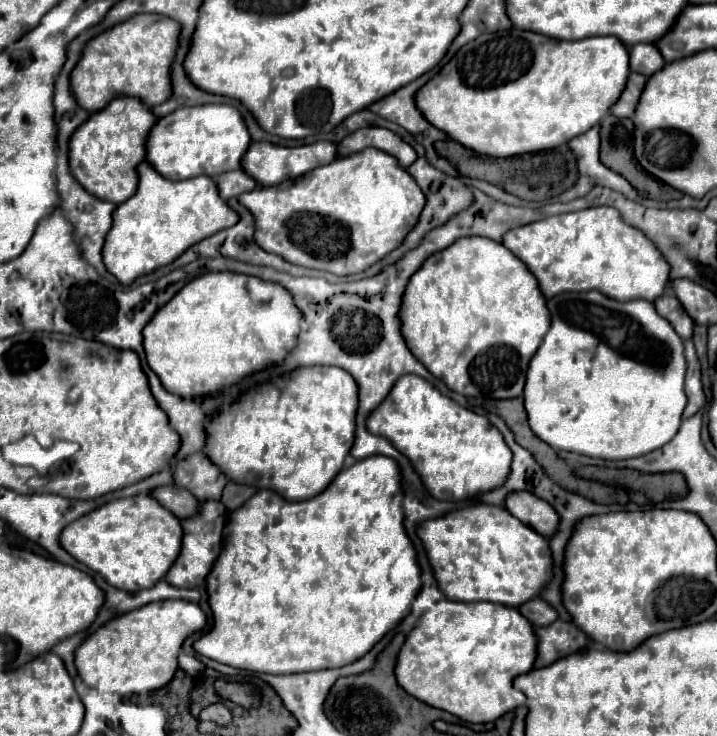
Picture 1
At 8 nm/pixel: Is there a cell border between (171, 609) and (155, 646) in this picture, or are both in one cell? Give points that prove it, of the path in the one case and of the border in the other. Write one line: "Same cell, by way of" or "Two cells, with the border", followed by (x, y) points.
Same cell, by way of (151, 635)

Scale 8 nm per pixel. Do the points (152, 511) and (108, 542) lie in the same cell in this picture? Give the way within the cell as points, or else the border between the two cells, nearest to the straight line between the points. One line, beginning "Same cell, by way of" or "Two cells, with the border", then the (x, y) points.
Same cell, by way of (134, 523), (106, 538)

